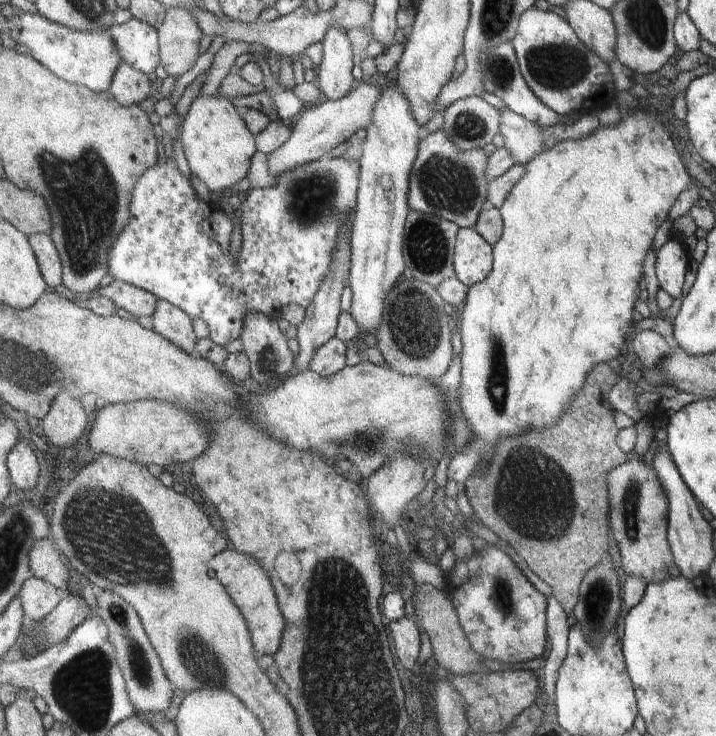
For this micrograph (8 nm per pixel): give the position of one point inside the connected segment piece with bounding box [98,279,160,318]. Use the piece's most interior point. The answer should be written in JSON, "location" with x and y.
{"location":[138,302]}

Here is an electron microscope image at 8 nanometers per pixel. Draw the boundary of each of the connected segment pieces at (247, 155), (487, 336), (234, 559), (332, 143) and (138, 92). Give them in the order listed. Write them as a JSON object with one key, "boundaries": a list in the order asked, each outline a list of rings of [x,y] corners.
{"boundaries":[[[[223,96],[196,97],[184,117],[180,139],[191,173],[199,178],[211,192],[220,193],[233,188],[247,178],[251,160],[255,156],[256,135],[250,131],[238,107]]],[[[642,108],[635,110],[633,116],[624,114],[617,126],[597,127],[587,138],[558,141],[554,147],[535,156],[529,164],[525,165],[527,174],[515,184],[503,208],[500,208],[504,220],[504,233],[501,240],[494,246],[493,272],[483,282],[470,287],[460,320],[462,380],[458,397],[461,400],[463,414],[473,428],[473,442],[465,450],[456,452],[451,459],[448,476],[458,485],[465,485],[469,478],[475,478],[477,472],[485,470],[493,462],[497,446],[503,438],[511,438],[515,434],[527,434],[527,430],[547,430],[547,426],[559,426],[559,422],[563,420],[563,412],[573,404],[577,394],[589,385],[588,376],[595,366],[615,358],[623,344],[623,336],[628,334],[630,338],[633,334],[633,324],[637,319],[633,306],[641,292],[637,288],[637,282],[643,274],[642,265],[645,254],[651,246],[655,231],[667,218],[671,205],[691,184],[691,179],[681,164],[669,135],[665,126],[659,120],[655,120],[651,112],[646,112]]],[[[225,550],[223,554],[219,554],[219,558],[213,558],[211,568],[215,568],[215,576],[219,578],[219,582],[223,583],[223,586],[227,587],[227,592],[231,595],[233,602],[247,619],[247,626],[251,631],[257,655],[268,654],[274,657],[281,648],[287,622],[279,608],[278,594],[274,583],[271,584],[269,573],[261,568],[261,562],[257,562],[257,558],[237,552],[237,550]]],[[[361,83],[345,98],[325,101],[321,105],[306,108],[292,129],[291,138],[273,154],[267,156],[267,171],[273,177],[281,176],[285,172],[291,172],[297,166],[325,157],[339,144],[352,140],[357,130],[366,130],[373,122],[373,108],[379,102],[381,94],[383,92],[380,87],[375,88],[373,85]]],[[[122,61],[115,78],[111,82],[111,92],[123,106],[129,107],[135,104],[141,104],[147,100],[151,94],[152,81],[149,76],[135,66]]]]}

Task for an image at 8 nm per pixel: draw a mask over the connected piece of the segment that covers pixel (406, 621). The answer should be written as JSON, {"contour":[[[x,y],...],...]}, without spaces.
{"contour":[[[403,617],[401,620],[390,621],[395,648],[397,648],[397,658],[403,662],[405,668],[413,668],[419,658],[421,650],[421,630],[413,622],[413,618]]]}

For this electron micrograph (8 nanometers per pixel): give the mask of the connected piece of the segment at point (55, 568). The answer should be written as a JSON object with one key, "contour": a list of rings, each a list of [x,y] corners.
{"contour":[[[52,538],[35,542],[30,552],[30,567],[35,577],[49,581],[64,594],[68,592],[69,568]]]}

